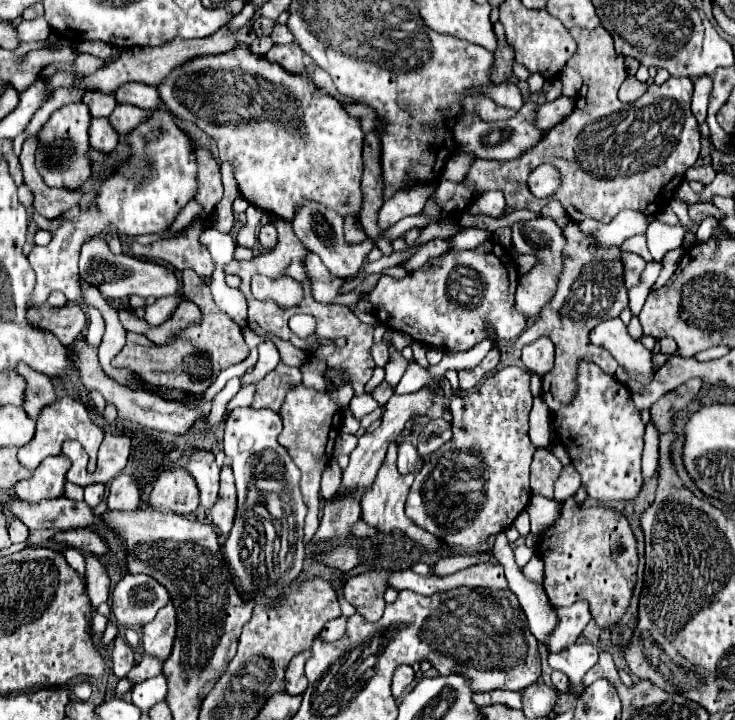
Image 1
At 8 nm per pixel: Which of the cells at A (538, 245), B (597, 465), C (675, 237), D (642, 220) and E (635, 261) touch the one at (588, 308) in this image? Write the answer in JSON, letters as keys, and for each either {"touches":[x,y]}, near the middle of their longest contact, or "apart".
{"A":{"touches":[559,274]},"B":{"touches":[577,382]},"C":{"touches":[647,245]},"D":{"touches":[599,244]},"E":{"touches":[624,267]}}

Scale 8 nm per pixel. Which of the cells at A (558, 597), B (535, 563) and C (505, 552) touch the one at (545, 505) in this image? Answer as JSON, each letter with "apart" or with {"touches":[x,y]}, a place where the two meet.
{"A":{"touches":[553,522]},"B":"apart","C":"apart"}

